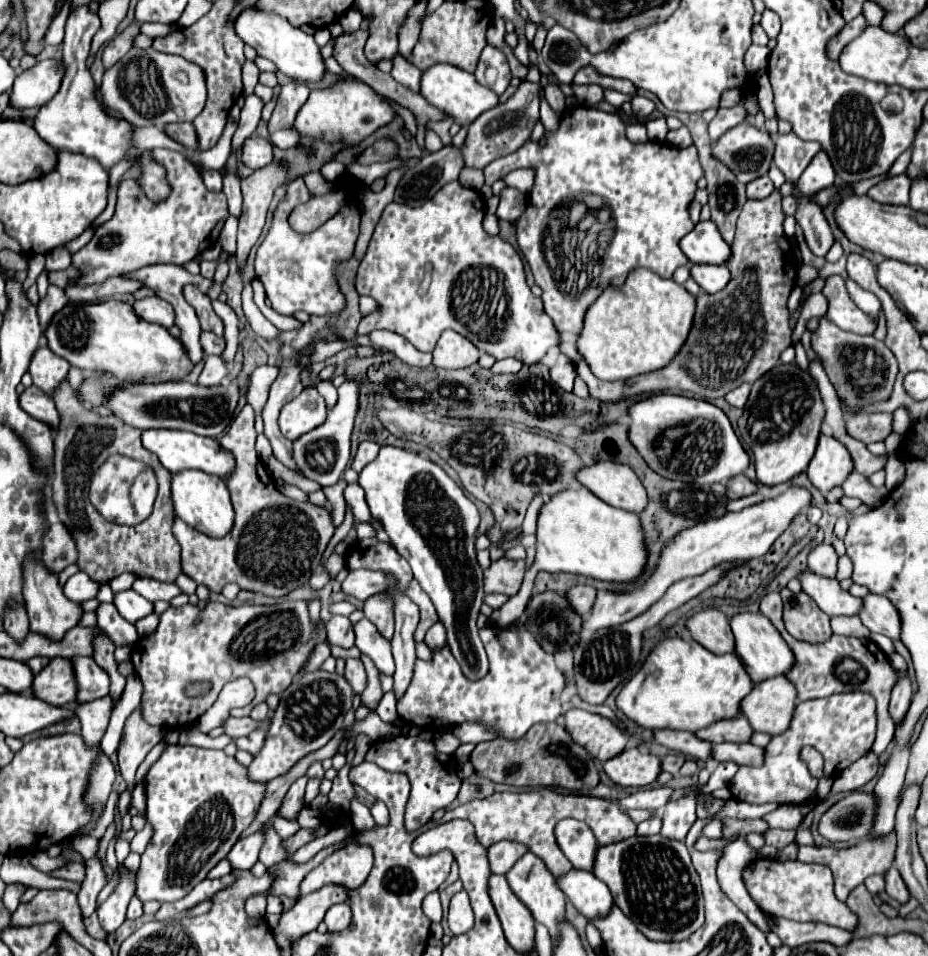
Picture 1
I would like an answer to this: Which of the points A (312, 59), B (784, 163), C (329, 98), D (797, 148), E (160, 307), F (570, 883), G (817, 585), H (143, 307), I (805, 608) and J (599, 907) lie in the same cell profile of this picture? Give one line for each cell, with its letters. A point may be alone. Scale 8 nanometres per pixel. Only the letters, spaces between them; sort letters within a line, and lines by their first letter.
A
B D
C
E H
F J
G
I

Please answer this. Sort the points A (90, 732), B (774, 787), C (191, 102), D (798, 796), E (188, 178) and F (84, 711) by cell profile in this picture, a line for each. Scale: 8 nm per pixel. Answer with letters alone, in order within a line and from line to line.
A F
B D
C
E

